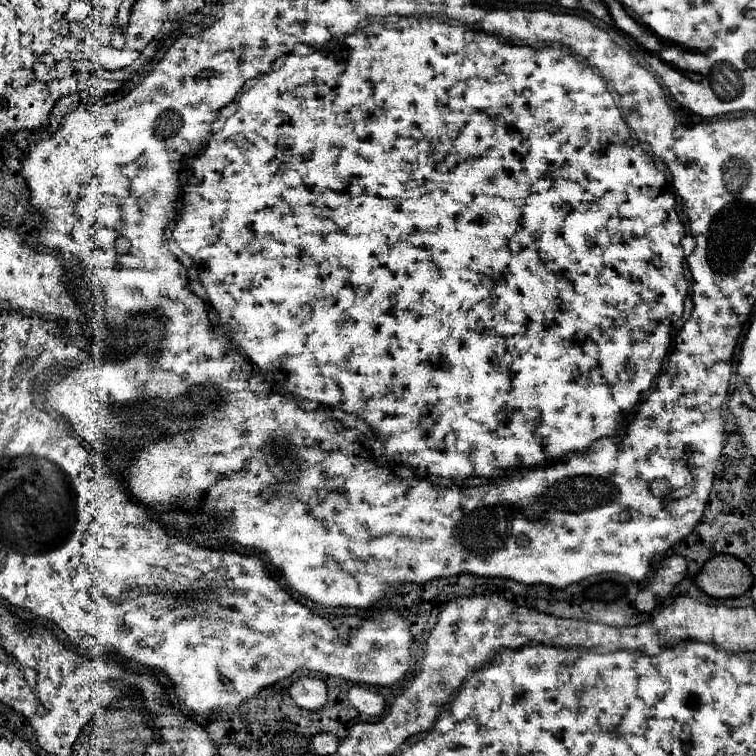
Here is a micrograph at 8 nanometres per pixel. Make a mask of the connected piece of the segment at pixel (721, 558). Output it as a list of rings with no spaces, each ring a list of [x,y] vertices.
[[[713,555],[695,577],[695,583],[709,597],[741,597],[751,589],[753,575],[741,559],[733,555]]]

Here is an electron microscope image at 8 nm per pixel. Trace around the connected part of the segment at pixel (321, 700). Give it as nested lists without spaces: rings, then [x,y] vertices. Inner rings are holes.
[[[303,677],[293,681],[289,693],[295,705],[307,711],[319,711],[327,703],[327,685],[315,677]]]

